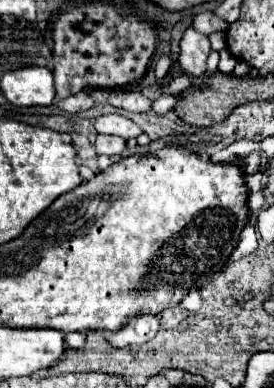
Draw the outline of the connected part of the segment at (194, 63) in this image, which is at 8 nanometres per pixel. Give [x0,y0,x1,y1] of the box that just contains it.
[178,27,210,77]

